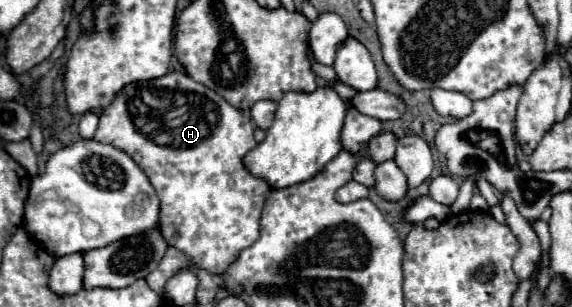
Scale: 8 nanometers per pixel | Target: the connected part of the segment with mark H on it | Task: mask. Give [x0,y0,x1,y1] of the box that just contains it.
[94,71,272,275]

